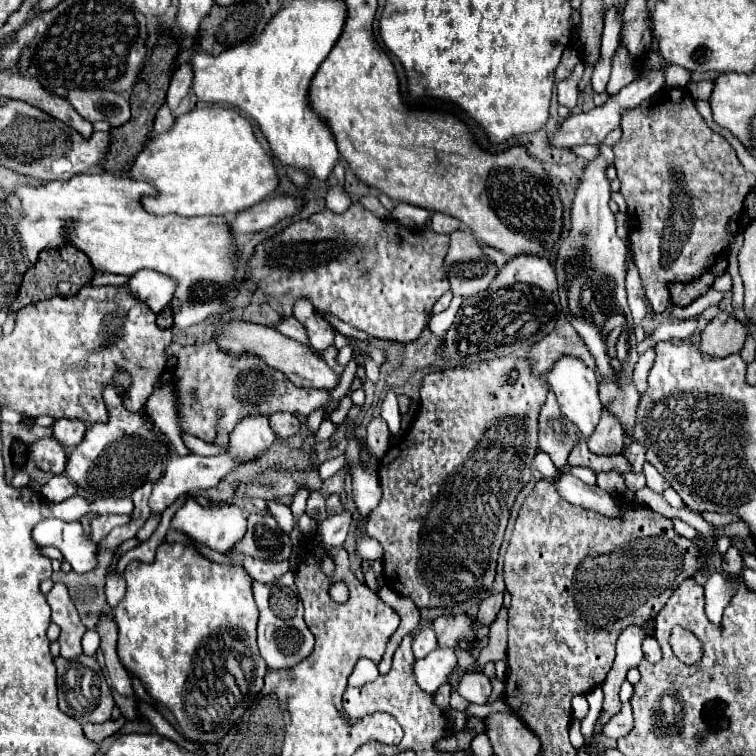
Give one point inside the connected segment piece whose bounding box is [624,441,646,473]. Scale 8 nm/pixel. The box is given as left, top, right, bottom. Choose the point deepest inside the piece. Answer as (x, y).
(637, 454)

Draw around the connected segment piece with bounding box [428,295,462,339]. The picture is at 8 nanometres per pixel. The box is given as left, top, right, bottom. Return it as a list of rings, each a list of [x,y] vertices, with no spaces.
[[[454,295],[454,299],[452,299],[450,307],[448,307],[444,313],[438,313],[438,315],[434,315],[434,317],[430,319],[428,329],[430,329],[434,335],[438,335],[438,337],[442,337],[442,339],[444,339],[446,331],[450,329],[452,321],[454,321],[454,317],[456,317],[456,313],[458,313],[458,309],[460,309],[460,305],[462,305],[462,297],[460,297],[460,295]]]

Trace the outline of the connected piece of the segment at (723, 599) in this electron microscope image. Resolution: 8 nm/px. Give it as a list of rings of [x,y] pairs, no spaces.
[[[710,573],[704,585],[704,599],[706,599],[706,617],[716,623],[722,617],[722,611],[726,609],[726,605],[730,603],[730,599],[734,597],[734,589],[738,585],[728,583],[724,575],[720,573]]]

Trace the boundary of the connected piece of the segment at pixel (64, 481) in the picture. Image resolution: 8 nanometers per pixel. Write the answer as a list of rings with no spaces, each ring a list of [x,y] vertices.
[[[54,475],[40,491],[42,495],[52,501],[52,503],[60,503],[72,495],[76,495],[76,483],[72,483],[66,475]]]

